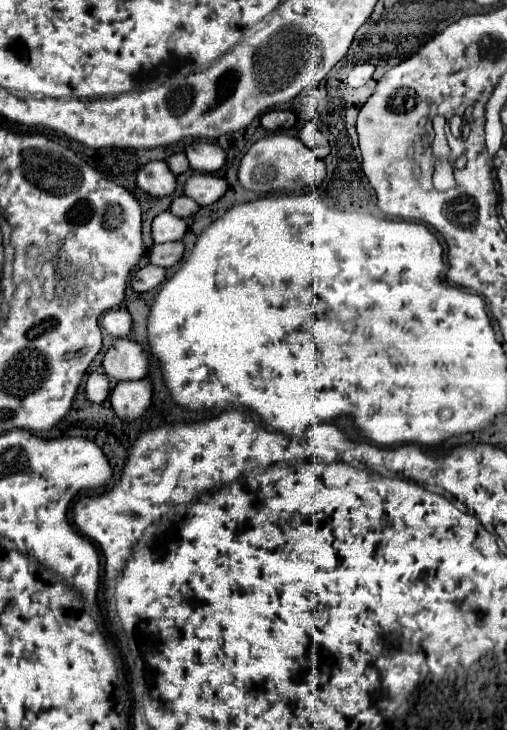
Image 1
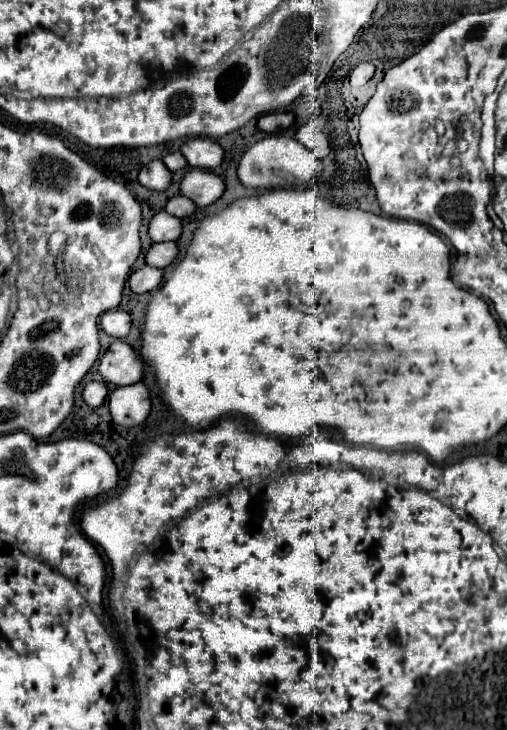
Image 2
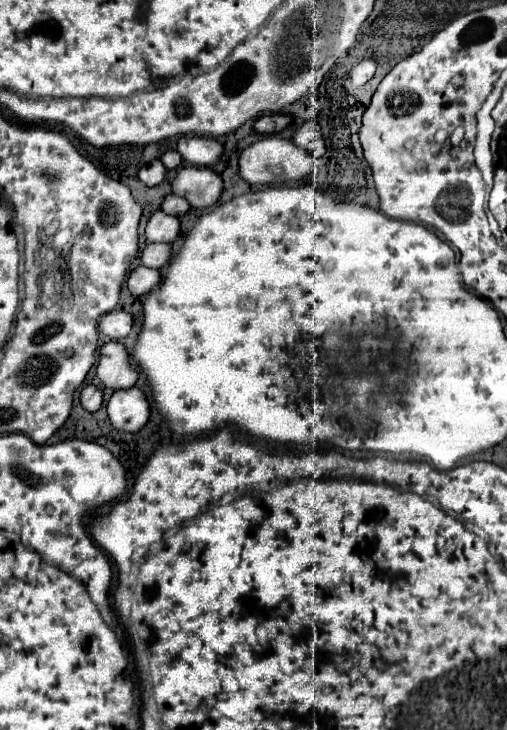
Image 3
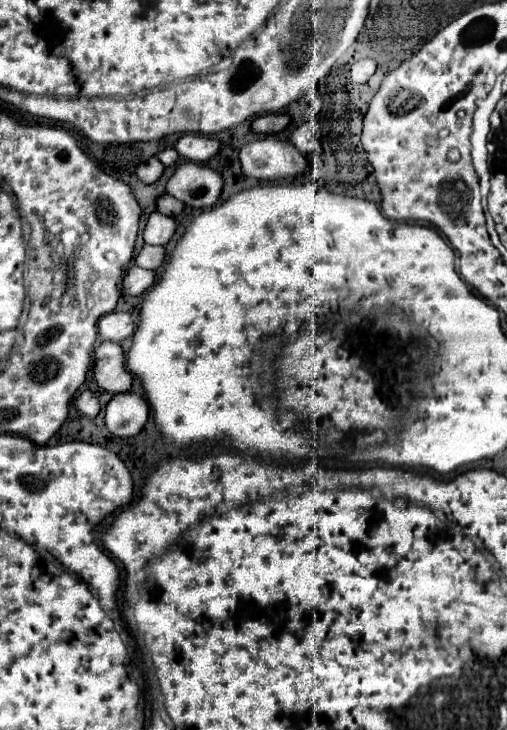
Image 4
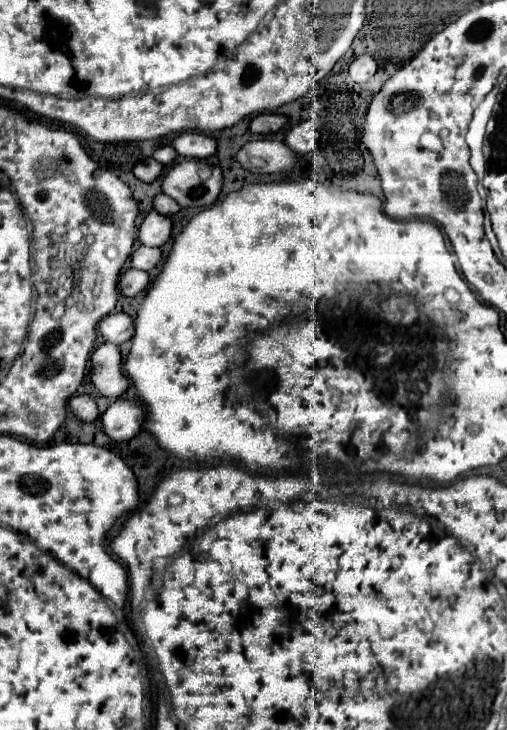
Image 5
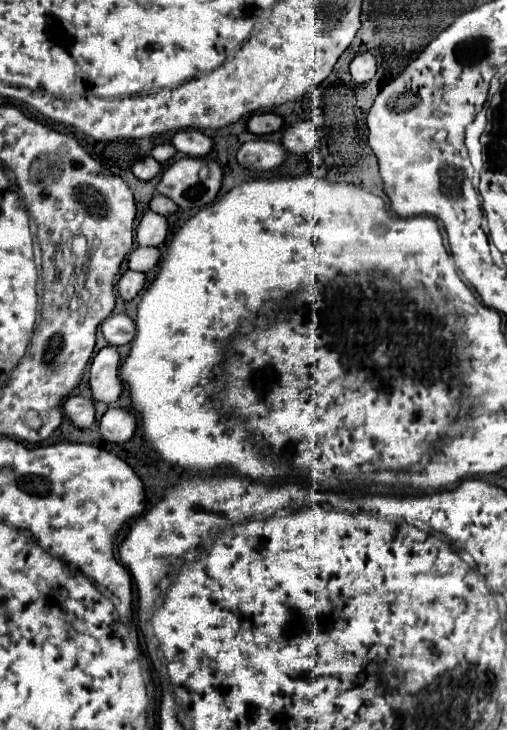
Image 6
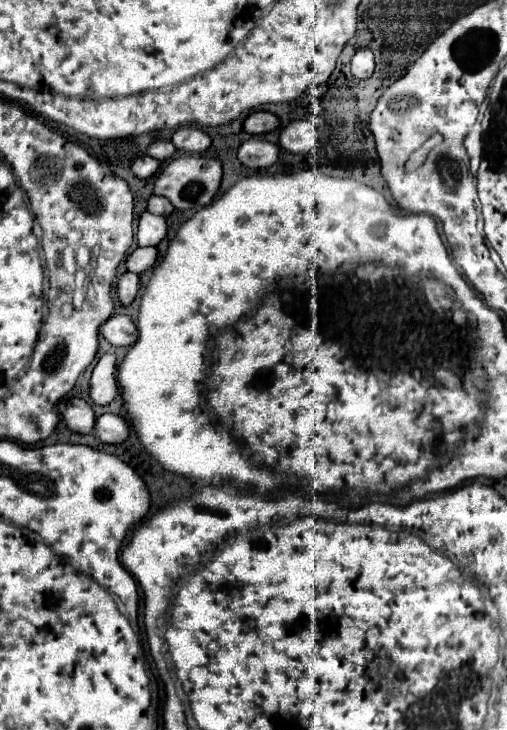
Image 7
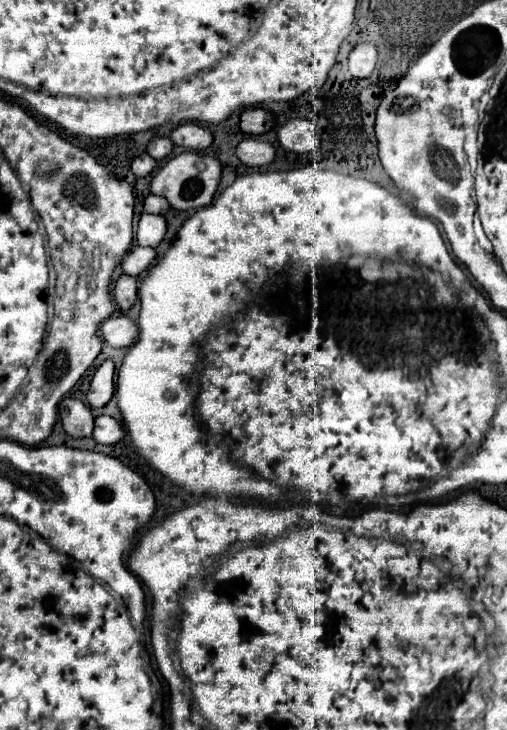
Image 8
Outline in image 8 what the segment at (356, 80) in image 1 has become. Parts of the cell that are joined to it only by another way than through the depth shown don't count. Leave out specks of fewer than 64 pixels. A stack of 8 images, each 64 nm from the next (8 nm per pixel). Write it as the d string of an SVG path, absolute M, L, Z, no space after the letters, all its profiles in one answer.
M360 42L348 56L348 70L354 78L368 78L376 66L378 50L372 42Z

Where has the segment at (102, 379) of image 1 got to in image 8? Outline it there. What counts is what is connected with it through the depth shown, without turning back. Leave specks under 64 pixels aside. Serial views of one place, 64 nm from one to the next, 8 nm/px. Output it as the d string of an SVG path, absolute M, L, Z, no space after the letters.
M64 398L60 402L60 420L68 436L88 438L94 430L94 416L86 404L76 398Z

